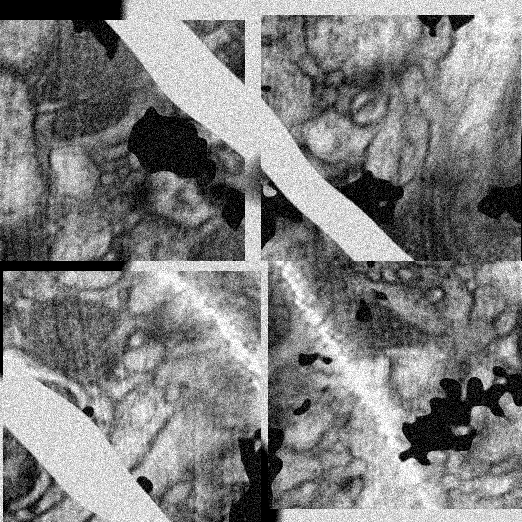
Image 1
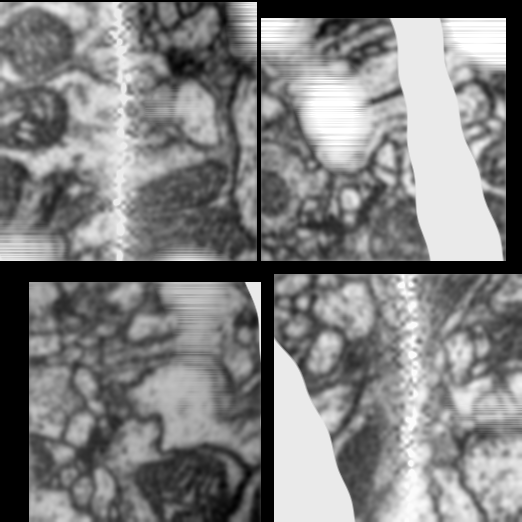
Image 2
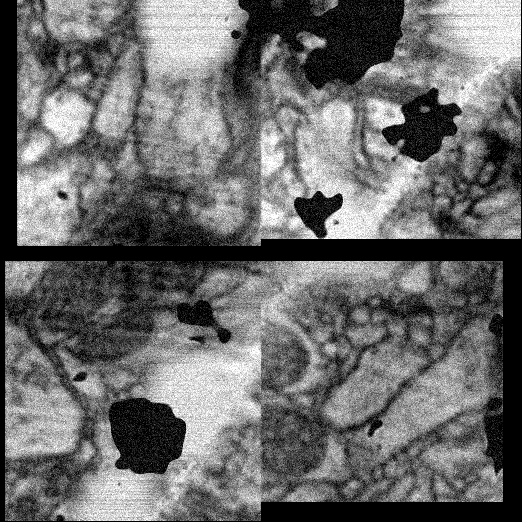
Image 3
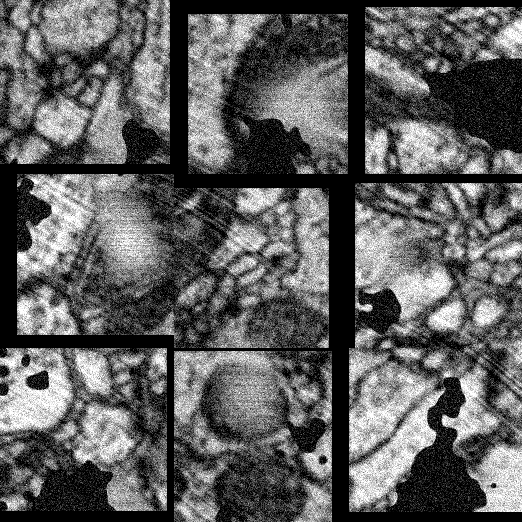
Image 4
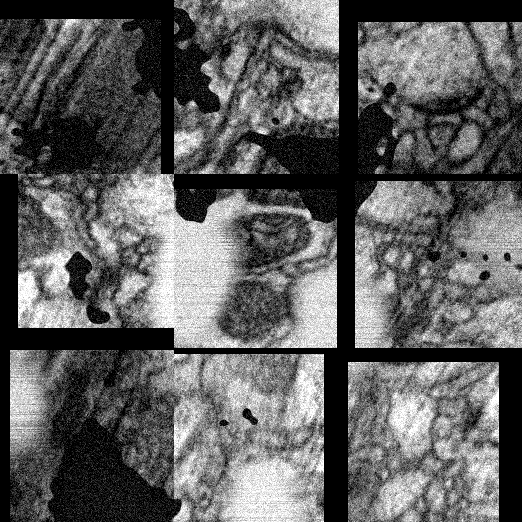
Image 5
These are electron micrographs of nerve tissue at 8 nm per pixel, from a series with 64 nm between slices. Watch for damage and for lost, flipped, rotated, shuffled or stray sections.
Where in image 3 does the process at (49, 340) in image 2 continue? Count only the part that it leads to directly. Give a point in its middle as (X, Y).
(501, 200)

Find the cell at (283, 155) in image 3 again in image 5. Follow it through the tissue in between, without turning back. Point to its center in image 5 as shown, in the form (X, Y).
(233, 63)

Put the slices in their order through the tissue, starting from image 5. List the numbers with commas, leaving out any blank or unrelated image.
5, 2, 1, 4, 3

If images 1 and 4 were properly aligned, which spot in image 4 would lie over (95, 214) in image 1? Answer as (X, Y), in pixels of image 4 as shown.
(115, 421)

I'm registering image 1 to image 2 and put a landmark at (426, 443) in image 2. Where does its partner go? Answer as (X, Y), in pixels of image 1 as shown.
(453, 68)

